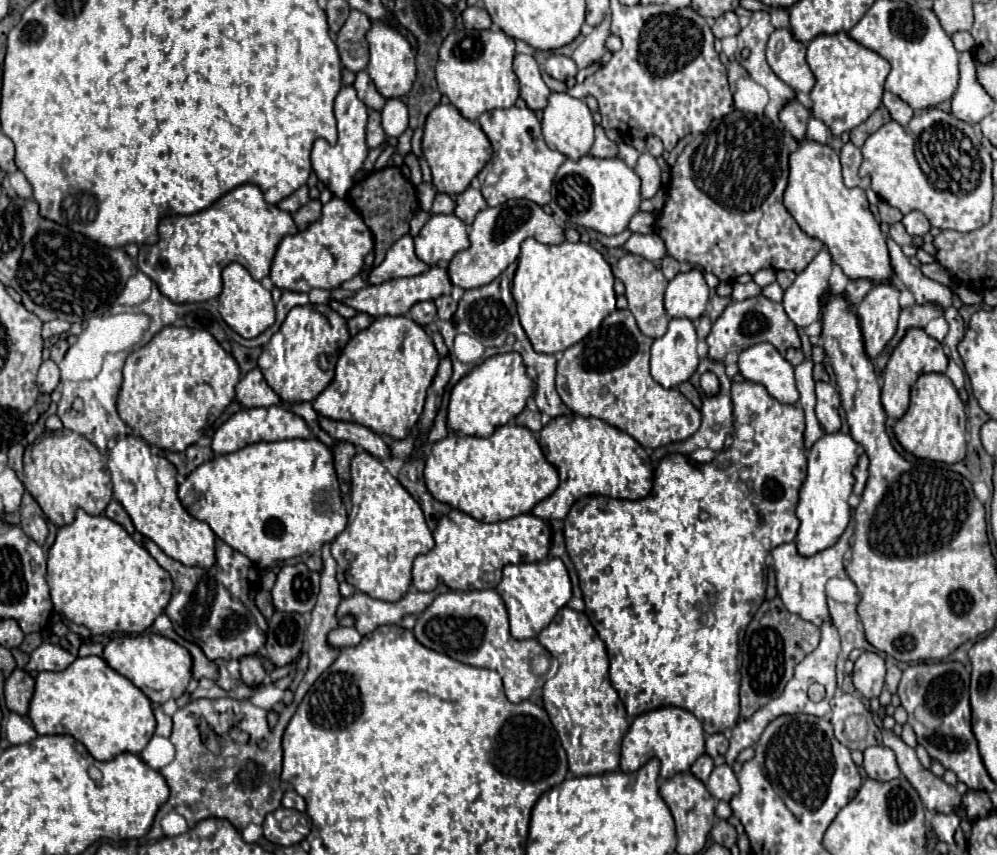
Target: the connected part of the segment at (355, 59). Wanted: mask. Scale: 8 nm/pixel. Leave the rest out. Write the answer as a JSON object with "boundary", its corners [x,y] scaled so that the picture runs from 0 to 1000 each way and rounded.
{"boundary":[[[353,12],[349,23],[345,26],[345,30],[341,33],[341,37],[337,42],[337,54],[341,61],[343,77],[349,80],[351,84],[361,84],[369,77],[371,63],[369,63],[367,40],[369,40],[371,30],[373,30],[373,26],[365,14]]]}

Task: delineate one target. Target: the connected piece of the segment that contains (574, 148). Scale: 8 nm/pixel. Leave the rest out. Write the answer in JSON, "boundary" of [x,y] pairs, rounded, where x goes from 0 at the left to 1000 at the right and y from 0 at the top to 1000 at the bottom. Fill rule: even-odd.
{"boundary":[[[554,108],[550,115],[550,124],[546,126],[546,138],[544,138],[544,157],[550,168],[550,173],[564,178],[572,187],[582,187],[588,182],[594,173],[596,166],[596,140],[594,131],[588,124],[586,117],[574,115],[572,110],[560,110]]]}

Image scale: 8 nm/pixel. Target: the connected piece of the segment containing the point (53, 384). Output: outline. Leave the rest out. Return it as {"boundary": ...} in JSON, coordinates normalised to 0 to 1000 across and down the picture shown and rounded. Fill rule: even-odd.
{"boundary":[[[44,421],[38,433],[38,456],[50,461],[60,449],[60,433],[52,421]]]}

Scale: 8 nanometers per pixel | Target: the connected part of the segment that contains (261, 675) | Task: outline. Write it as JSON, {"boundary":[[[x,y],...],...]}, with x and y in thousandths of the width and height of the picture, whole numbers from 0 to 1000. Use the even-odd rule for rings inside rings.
{"boundary":[[[241,770],[241,788],[243,788],[243,798],[247,802],[259,805],[265,800],[267,795],[267,784],[263,781],[261,770]]]}

